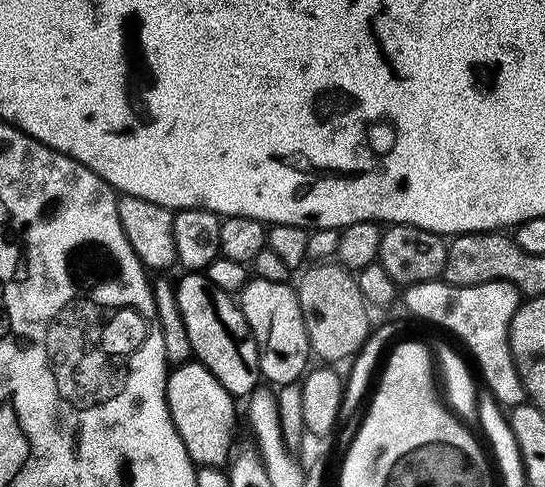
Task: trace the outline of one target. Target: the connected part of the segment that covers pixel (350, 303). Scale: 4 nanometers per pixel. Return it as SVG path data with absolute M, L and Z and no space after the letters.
M337 263L318 264L306 272L302 285L297 285L300 310L304 314L304 326L308 334L310 351L319 361L346 360L361 351L372 332L371 313L358 289L358 281L351 273L343 270Z

